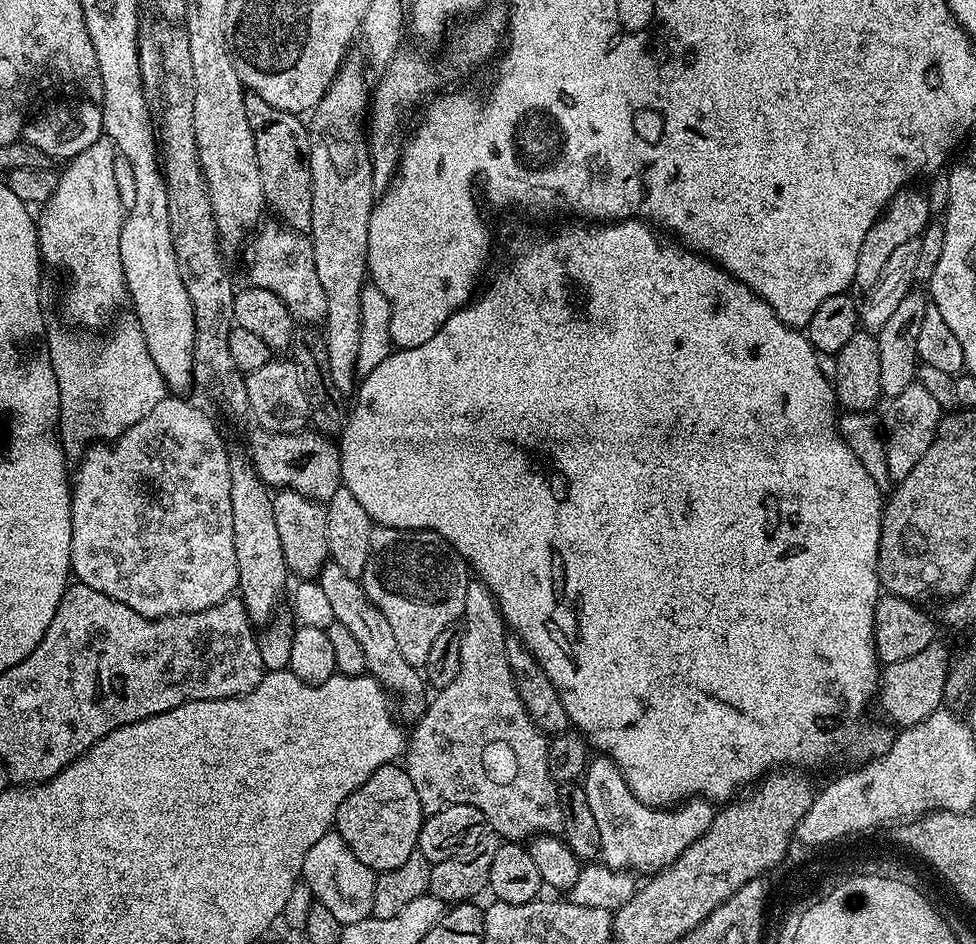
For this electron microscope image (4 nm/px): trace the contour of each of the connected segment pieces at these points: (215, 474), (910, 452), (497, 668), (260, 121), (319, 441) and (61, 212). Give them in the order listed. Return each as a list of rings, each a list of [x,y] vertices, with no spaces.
[[[176,394],[165,395],[162,402],[158,402],[158,406],[154,406],[154,410],[150,410],[150,414],[146,414],[146,418],[142,418],[138,422],[134,422],[134,426],[130,426],[121,436],[115,437],[111,448],[111,443],[96,442],[91,445],[92,448],[80,460],[80,465],[74,468],[74,479],[71,481],[72,489],[72,549],[70,550],[70,558],[72,559],[71,575],[77,581],[86,586],[90,586],[94,590],[98,590],[102,594],[106,594],[110,598],[114,598],[118,602],[122,602],[126,606],[130,606],[130,610],[134,610],[138,614],[142,614],[151,620],[158,619],[159,616],[182,616],[186,612],[201,612],[207,608],[213,608],[216,604],[221,604],[228,596],[233,595],[237,591],[240,583],[240,575],[238,574],[238,558],[234,554],[234,513],[230,511],[230,462],[228,454],[229,445],[224,445],[224,440],[220,437],[220,432],[216,429],[216,424],[199,408],[196,404],[191,404],[188,398],[181,398]]]
[[[914,382],[902,390],[902,394],[891,397],[887,401],[888,409],[882,416],[882,435],[884,438],[884,449],[886,450],[886,466],[889,477],[893,481],[899,482],[922,462],[922,454],[930,450],[930,446],[936,437],[936,431],[942,419],[942,409],[938,404],[938,399],[921,384]]]
[[[479,578],[469,579],[466,590],[466,606],[462,617],[462,627],[460,628],[460,665],[458,666],[458,678],[450,682],[450,686],[439,689],[435,693],[433,700],[427,701],[422,715],[415,721],[416,729],[410,732],[406,740],[406,751],[402,757],[403,767],[407,768],[410,774],[410,782],[414,782],[414,790],[418,790],[418,802],[422,802],[422,810],[425,814],[431,814],[442,810],[451,804],[469,804],[478,810],[482,810],[487,827],[495,832],[497,836],[508,842],[527,842],[533,836],[560,836],[564,831],[562,826],[562,802],[558,802],[560,789],[558,784],[552,780],[550,767],[547,765],[547,752],[549,737],[540,731],[538,726],[528,717],[526,706],[518,698],[518,690],[513,682],[513,674],[510,670],[510,662],[506,662],[506,625],[500,617],[500,607],[496,605],[496,600],[492,597],[483,580]]]
[[[245,95],[250,130],[256,139],[258,170],[262,174],[262,190],[269,209],[276,211],[275,219],[294,232],[307,233],[312,227],[312,175],[308,173],[308,128],[299,115],[278,110],[262,98]]]
[[[259,426],[253,429],[248,436],[246,451],[258,478],[262,478],[269,489],[297,492],[321,502],[334,498],[334,490],[342,486],[340,450],[335,439],[325,438],[315,430],[291,433],[271,432]]]
[[[108,160],[104,168],[108,168],[108,176],[88,176],[88,172],[80,172],[80,176],[72,176],[72,184],[62,184],[57,180],[54,194],[39,209],[40,216],[38,212],[36,226],[43,263],[53,264],[68,275],[68,289],[64,292],[64,312],[74,323],[81,324],[76,326],[84,330],[102,327],[115,314],[116,307],[126,300],[120,257],[120,235],[126,208],[123,203],[120,205],[121,181],[112,184],[112,174],[118,170],[118,160]]]

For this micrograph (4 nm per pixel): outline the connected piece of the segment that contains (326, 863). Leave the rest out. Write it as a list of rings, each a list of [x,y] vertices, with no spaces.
[[[335,830],[322,834],[322,838],[310,846],[302,873],[303,883],[310,886],[313,901],[326,906],[326,910],[330,910],[330,914],[334,914],[334,918],[343,925],[362,922],[372,916],[376,878],[377,873],[354,858],[354,850],[346,846]]]

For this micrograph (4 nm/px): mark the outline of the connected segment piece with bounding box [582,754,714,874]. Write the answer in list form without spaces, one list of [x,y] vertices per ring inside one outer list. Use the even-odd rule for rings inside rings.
[[[606,754],[587,761],[582,775],[586,802],[594,814],[600,835],[599,859],[608,867],[633,873],[655,874],[675,862],[688,847],[704,836],[714,815],[714,808],[703,798],[689,798],[679,806],[651,808],[630,790],[620,768]]]

